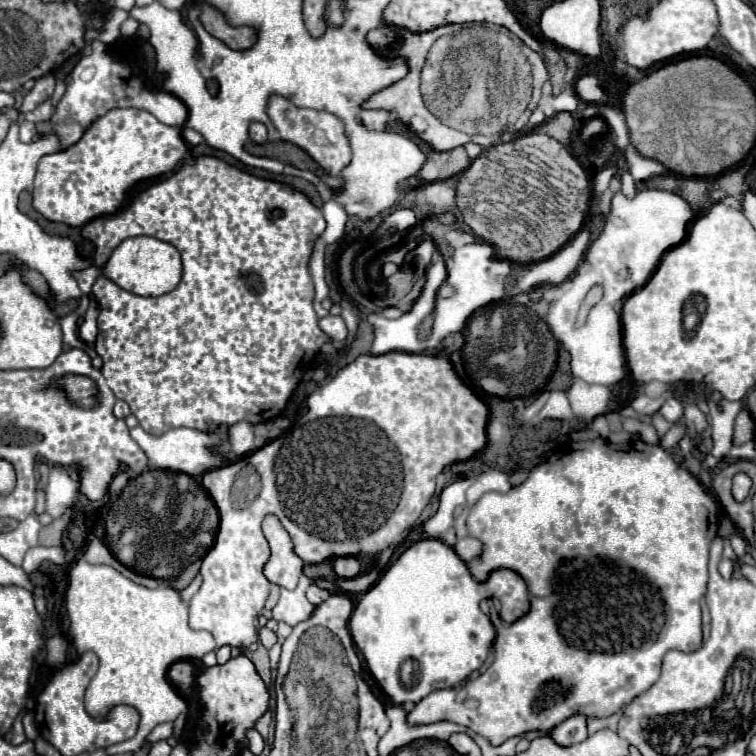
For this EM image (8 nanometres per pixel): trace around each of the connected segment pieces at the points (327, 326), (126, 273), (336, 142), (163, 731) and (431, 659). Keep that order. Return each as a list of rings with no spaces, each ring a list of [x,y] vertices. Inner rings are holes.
[[[327,315],[319,321],[319,327],[327,333],[329,339],[333,341],[345,341],[347,337],[347,327],[345,327],[345,321],[341,317],[333,317],[333,315]]]
[[[131,237],[131,239],[125,239],[111,253],[109,261],[103,267],[93,265],[93,267],[85,267],[85,269],[81,269],[81,273],[77,273],[77,283],[81,285],[81,291],[85,295],[91,293],[91,287],[99,275],[111,279],[121,289],[135,293],[139,297],[159,297],[159,295],[171,293],[181,283],[183,263],[181,263],[181,255],[177,253],[177,249],[173,245],[159,241],[155,237]]]
[[[269,97],[267,113],[269,113],[271,123],[279,131],[279,137],[283,141],[295,143],[297,147],[305,149],[329,175],[337,177],[341,173],[341,169],[349,163],[349,159],[351,159],[349,141],[345,137],[343,123],[335,115],[325,113],[325,111],[295,107],[293,101],[289,101],[287,97]]]
[[[163,723],[163,725],[157,725],[151,733],[149,733],[149,737],[145,739],[145,743],[157,743],[157,741],[161,741],[161,739],[167,739],[169,735],[171,735],[171,723]]]
[[[423,539],[411,545],[381,575],[381,579],[361,595],[349,619],[349,631],[355,647],[367,661],[369,671],[383,687],[383,691],[399,705],[407,701],[417,703],[435,689],[457,687],[463,679],[467,679],[475,669],[483,665],[495,639],[495,629],[489,617],[479,609],[479,601],[488,598],[492,597],[489,597],[485,583],[473,579],[467,565],[455,555],[449,545],[441,543],[439,539]],[[405,659],[419,661],[419,683],[413,687],[405,687],[399,677],[399,669]]]

